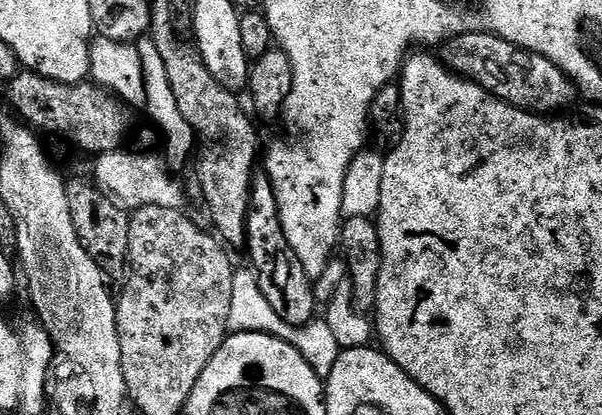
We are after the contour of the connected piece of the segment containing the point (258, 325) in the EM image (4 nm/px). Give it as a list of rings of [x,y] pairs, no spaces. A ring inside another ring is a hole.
[[[235,270],[232,281],[232,305],[230,306],[230,322],[228,324],[231,332],[240,331],[262,331],[265,335],[275,335],[285,343],[291,343],[304,358],[309,361],[314,372],[320,377],[329,375],[340,354],[340,348],[333,337],[332,331],[325,321],[314,321],[307,326],[293,327],[288,322],[280,319],[280,314],[272,309],[272,305],[261,292],[260,285],[253,270]]]

